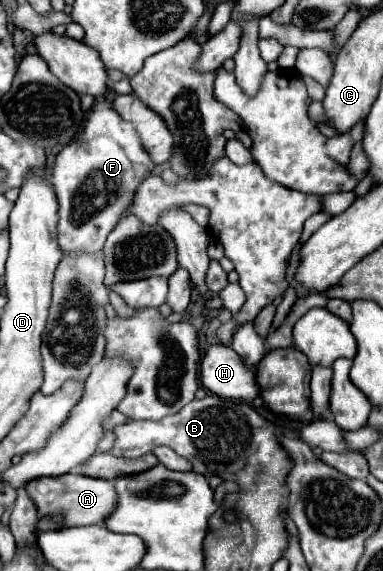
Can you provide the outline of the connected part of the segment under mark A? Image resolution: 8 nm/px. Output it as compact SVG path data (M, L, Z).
M66 473L62 477L46 477L46 479L34 479L34 483L28 483L24 487L28 495L34 499L38 505L40 515L54 515L54 513L64 513L66 525L76 527L76 525L92 525L92 523L104 523L116 509L118 497L112 481L106 479L96 479L88 477L82 473Z

